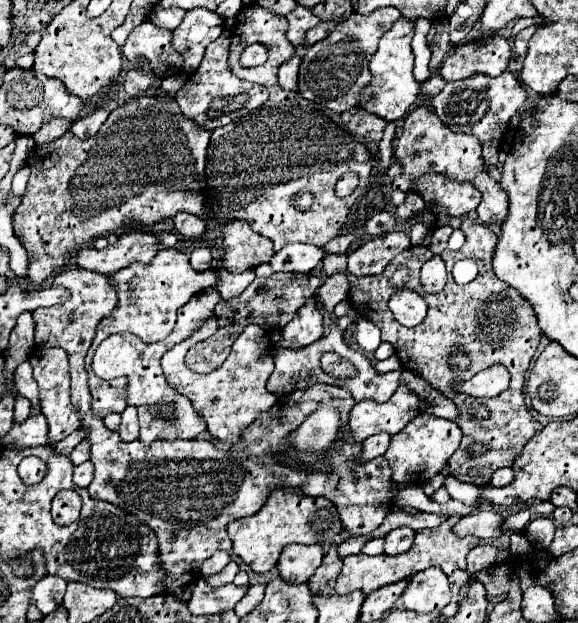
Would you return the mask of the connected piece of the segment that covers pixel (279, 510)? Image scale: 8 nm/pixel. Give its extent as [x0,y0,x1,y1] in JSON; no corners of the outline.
[228,489,340,573]

